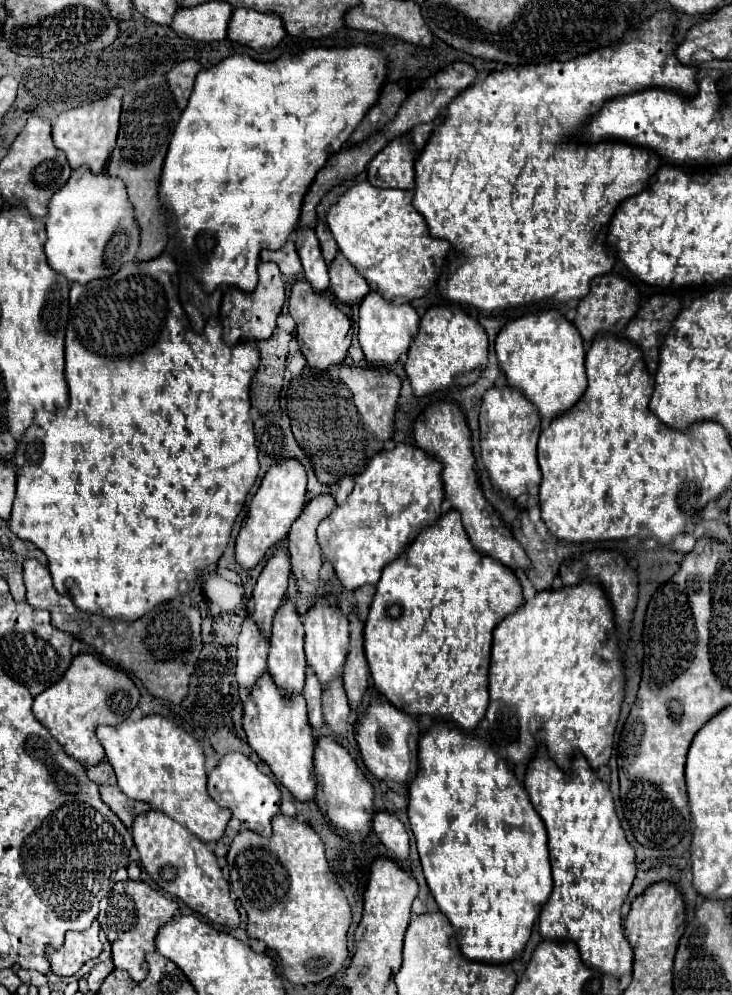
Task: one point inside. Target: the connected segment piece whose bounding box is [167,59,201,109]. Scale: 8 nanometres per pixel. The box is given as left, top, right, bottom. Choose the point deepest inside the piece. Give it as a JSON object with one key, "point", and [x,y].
{"point":[180,78]}

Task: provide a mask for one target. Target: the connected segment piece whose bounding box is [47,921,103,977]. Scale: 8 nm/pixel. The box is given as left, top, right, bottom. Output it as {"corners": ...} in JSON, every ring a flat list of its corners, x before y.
{"corners":[[95,921,87,931,65,935,65,943,61,949,47,947,47,959,51,963,51,971,59,977,75,975,81,965,97,955,101,955,101,941,99,941,99,923]]}

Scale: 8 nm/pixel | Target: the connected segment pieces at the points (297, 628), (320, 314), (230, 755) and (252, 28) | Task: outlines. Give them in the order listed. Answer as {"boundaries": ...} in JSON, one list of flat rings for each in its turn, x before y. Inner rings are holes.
{"boundaries":[[[291,601,283,603,279,607,279,611,275,613,273,619,273,633,271,633,271,649,269,649,269,675,273,677,275,685,279,689,283,689,287,695,293,693,303,693,303,685,305,685,305,651,303,651,303,623,299,621,297,609]],[[295,281,289,297,289,313,297,323,297,341,309,367,327,369,331,365,343,363,353,335,347,305,339,303,329,289,315,293,307,281]],[[227,751,221,763,207,777,207,791,217,805,231,809,231,813,243,823,245,829,251,829,259,835,271,835,271,819,279,813,279,789,277,785,259,771,259,767,239,751]],[[239,7,233,11,227,37,255,51,265,51,285,37,285,29,277,13,261,13,251,7]]]}

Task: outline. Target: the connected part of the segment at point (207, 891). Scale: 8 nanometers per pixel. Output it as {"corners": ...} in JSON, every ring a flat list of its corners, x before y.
{"corners":[[153,809,135,817,131,835,135,847,141,853,143,869,165,893,181,899,185,905,189,905,193,911,201,913,215,925,239,925,239,911,233,899,229,897,229,883,225,881,213,851,209,851,203,841,195,839,193,833,189,833,183,825]]}

